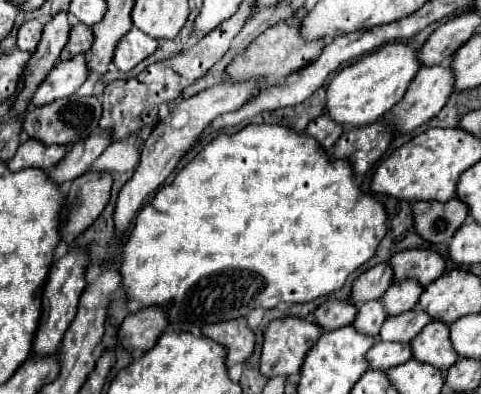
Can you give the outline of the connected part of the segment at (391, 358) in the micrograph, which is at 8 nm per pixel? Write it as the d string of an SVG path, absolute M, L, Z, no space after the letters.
M376 342L368 350L368 364L370 370L388 370L398 364L404 364L410 360L410 344L388 344L388 342Z

